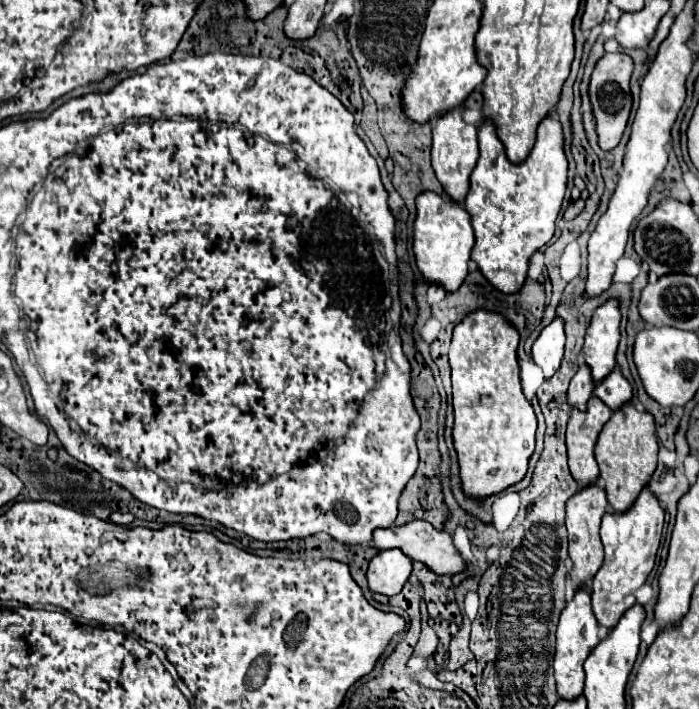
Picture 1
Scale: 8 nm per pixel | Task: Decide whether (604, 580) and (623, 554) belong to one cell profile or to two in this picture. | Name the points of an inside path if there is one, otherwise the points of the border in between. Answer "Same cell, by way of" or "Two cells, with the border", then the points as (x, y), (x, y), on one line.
Same cell, by way of (610, 567)

